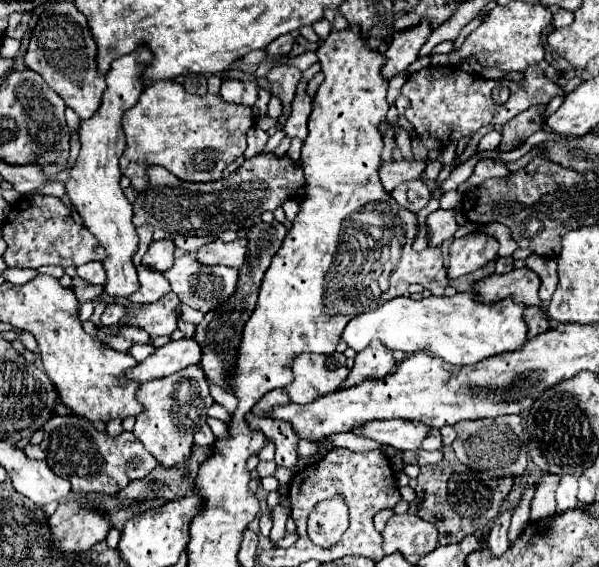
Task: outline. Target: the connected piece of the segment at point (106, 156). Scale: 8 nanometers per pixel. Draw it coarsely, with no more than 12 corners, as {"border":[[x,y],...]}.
{"border":[[149,49],[111,63],[99,111],[81,121],[65,183],[107,249],[105,291],[139,289],[133,207],[119,181],[123,113],[145,89]]}

